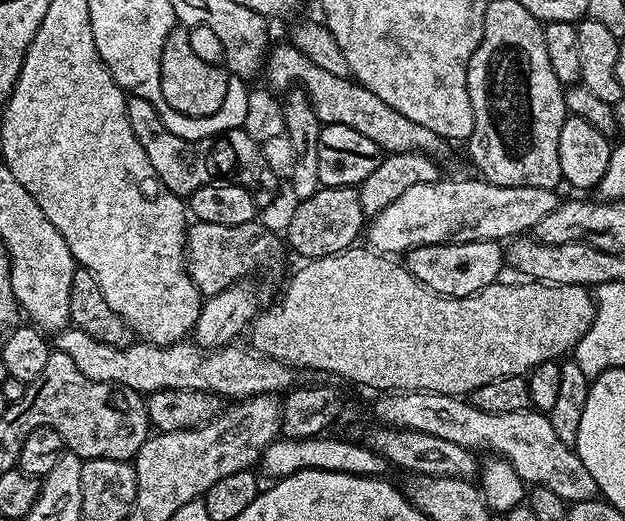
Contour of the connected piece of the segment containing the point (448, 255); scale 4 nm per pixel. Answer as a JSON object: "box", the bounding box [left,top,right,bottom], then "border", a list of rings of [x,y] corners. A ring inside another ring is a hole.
{"box":[405,241,505,299],"border":[[[495,241],[434,243],[428,247],[415,247],[412,251],[406,252],[405,266],[407,272],[430,291],[460,299],[485,289],[500,278],[499,270],[504,270],[505,267],[505,251]]]}

